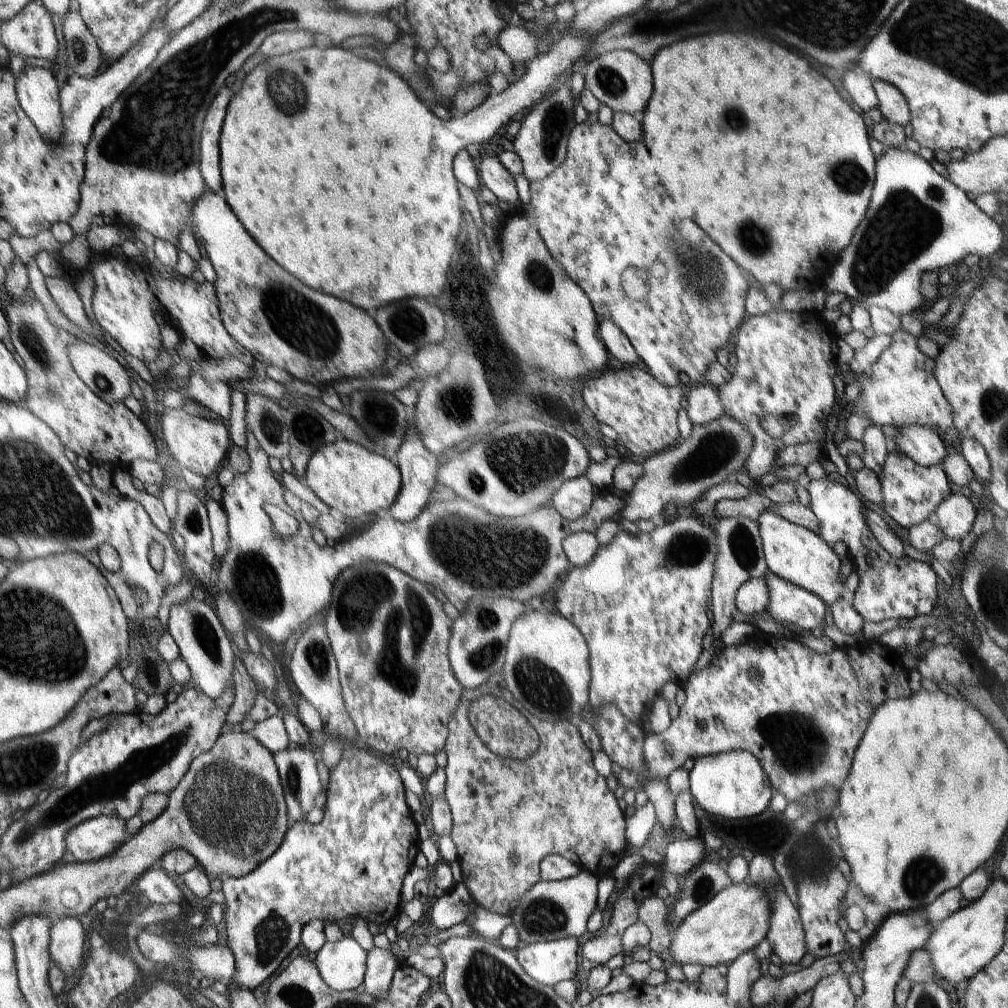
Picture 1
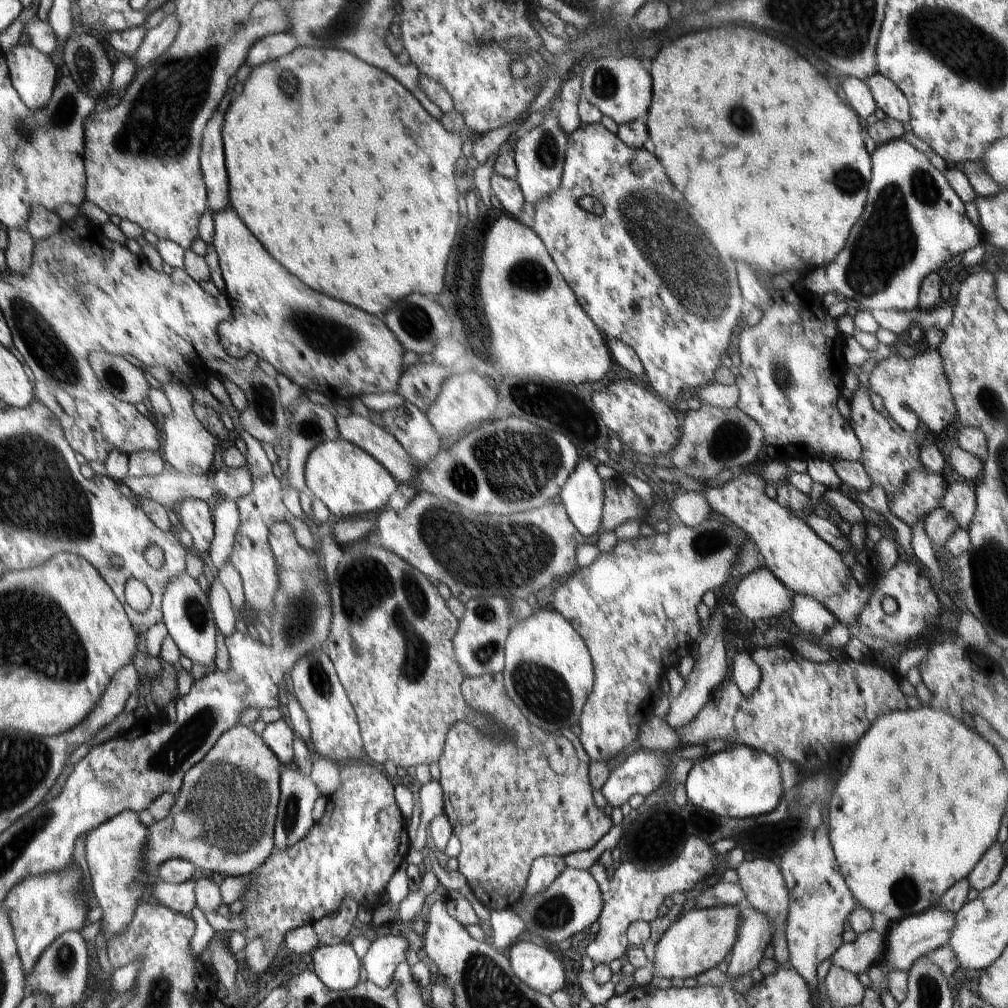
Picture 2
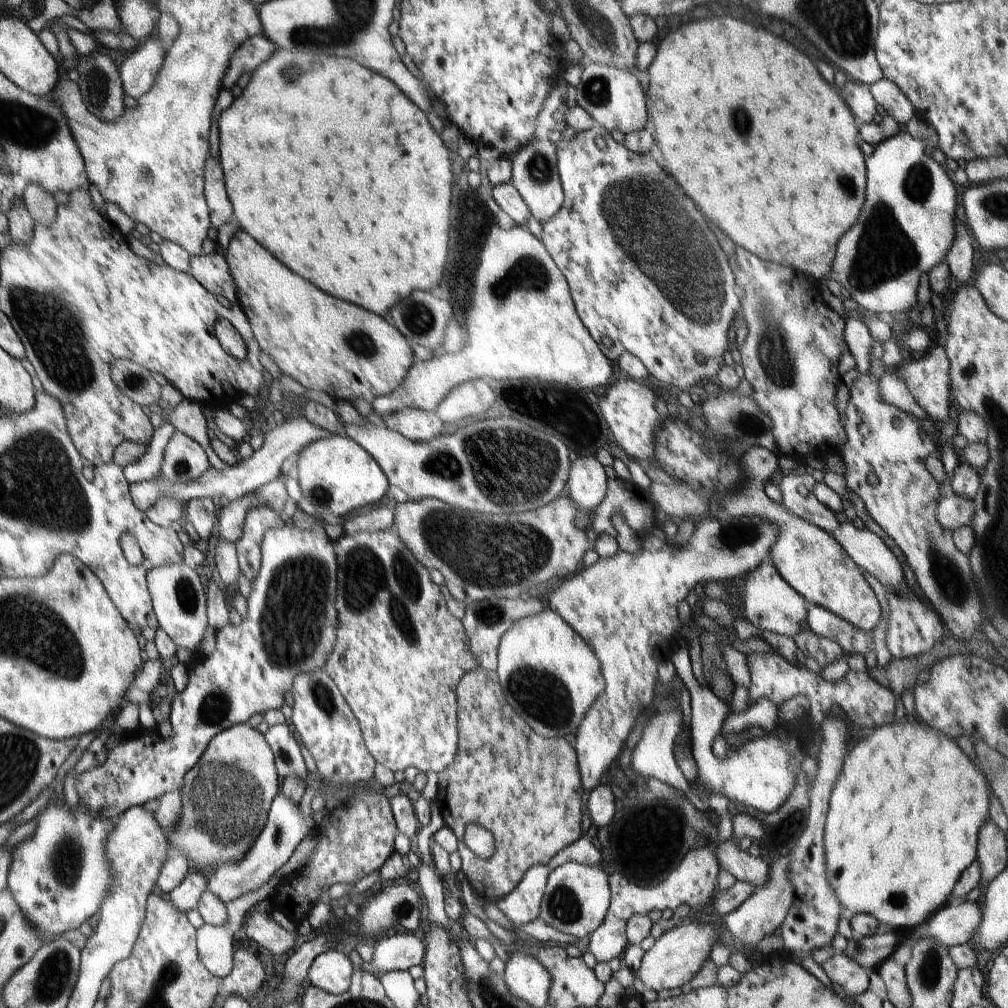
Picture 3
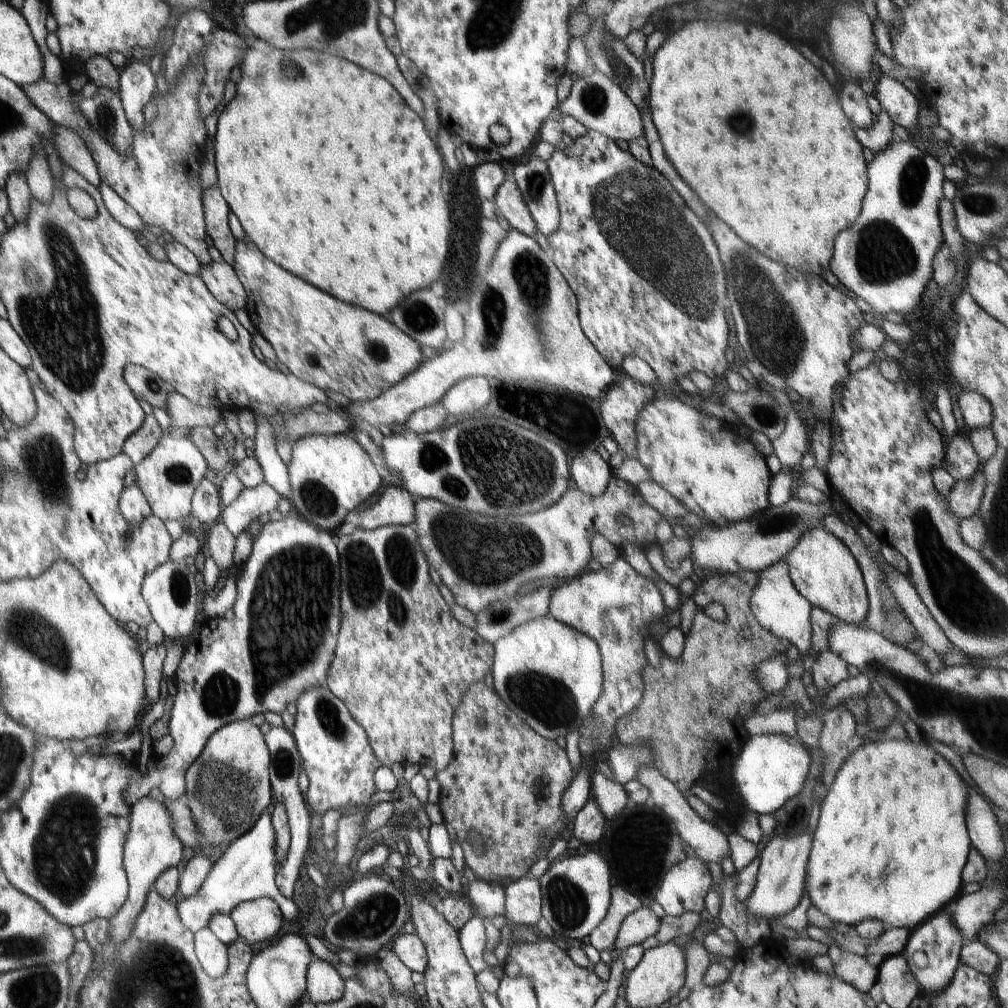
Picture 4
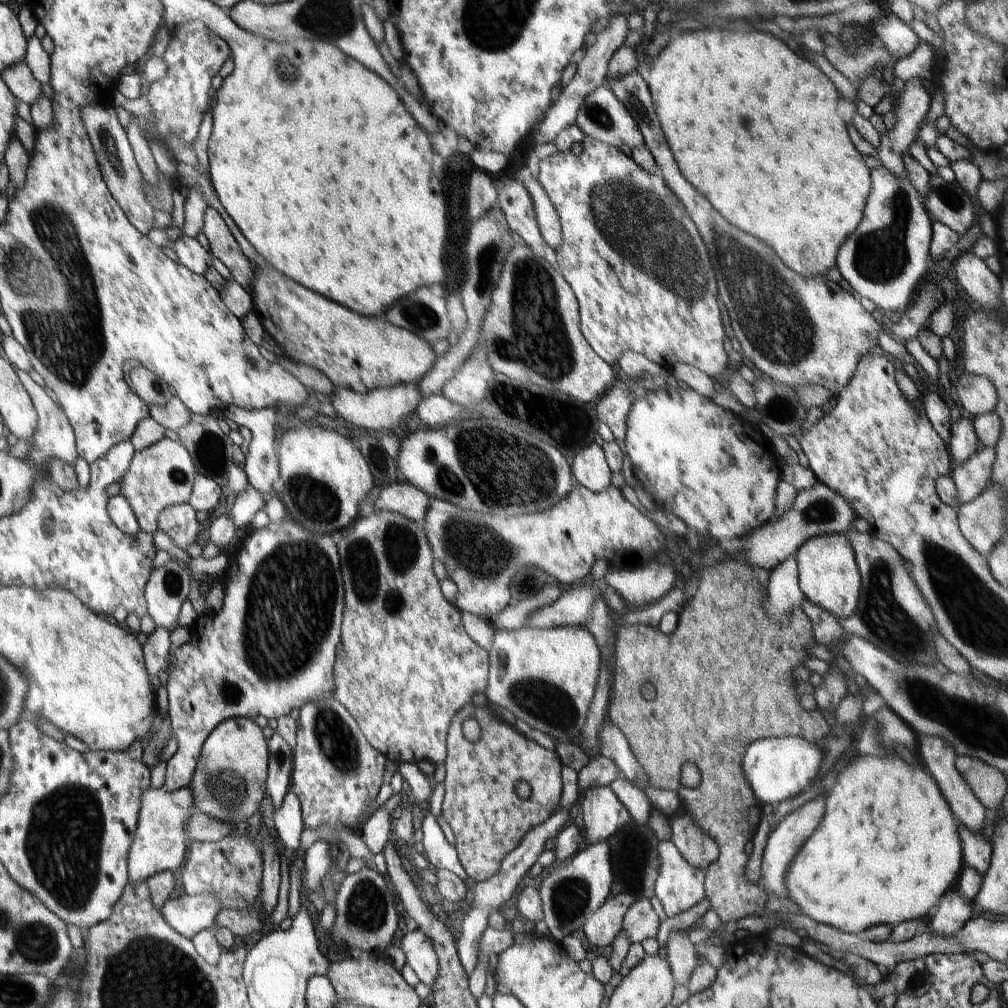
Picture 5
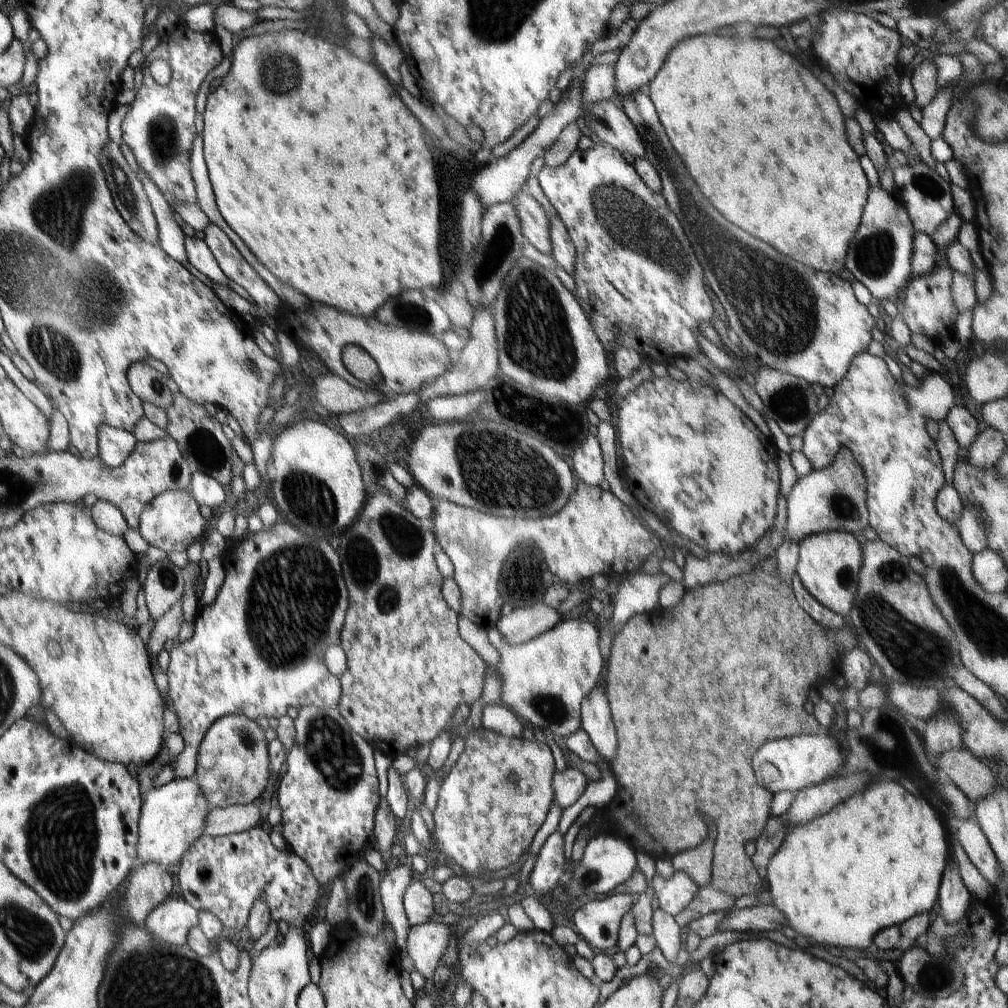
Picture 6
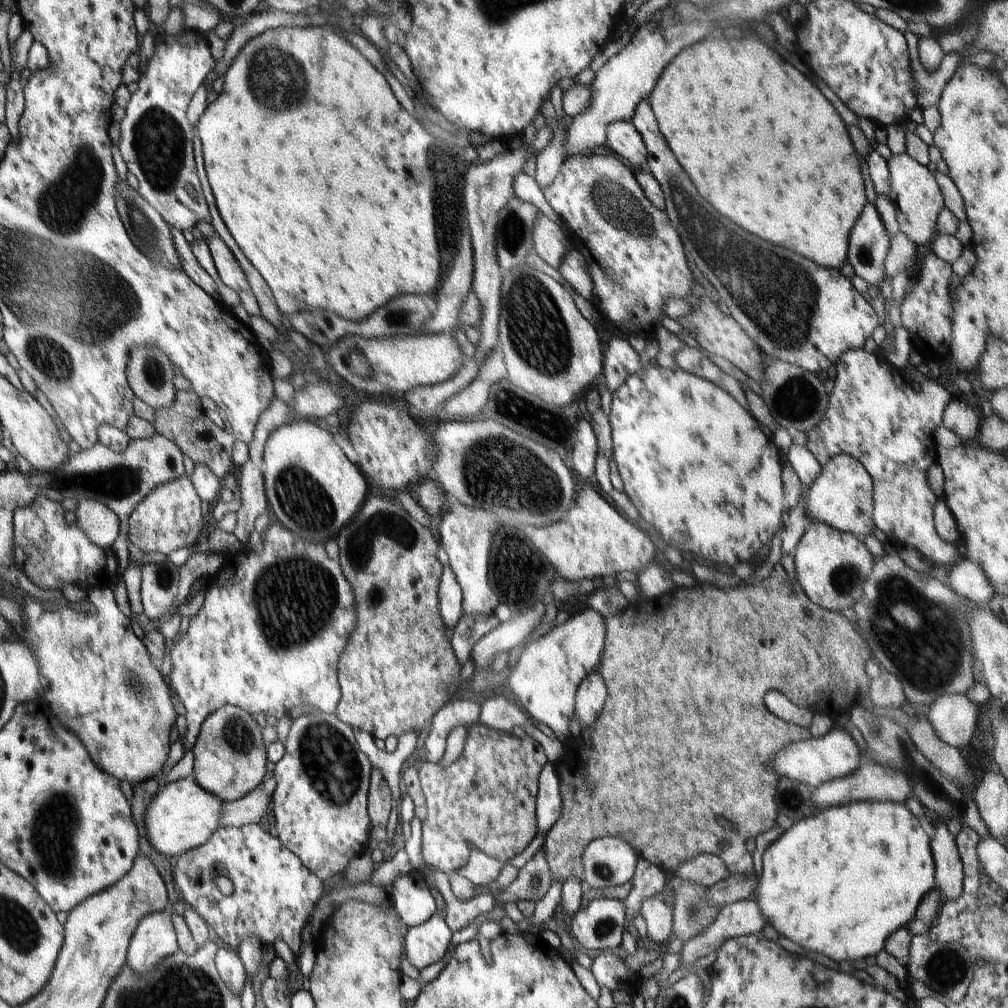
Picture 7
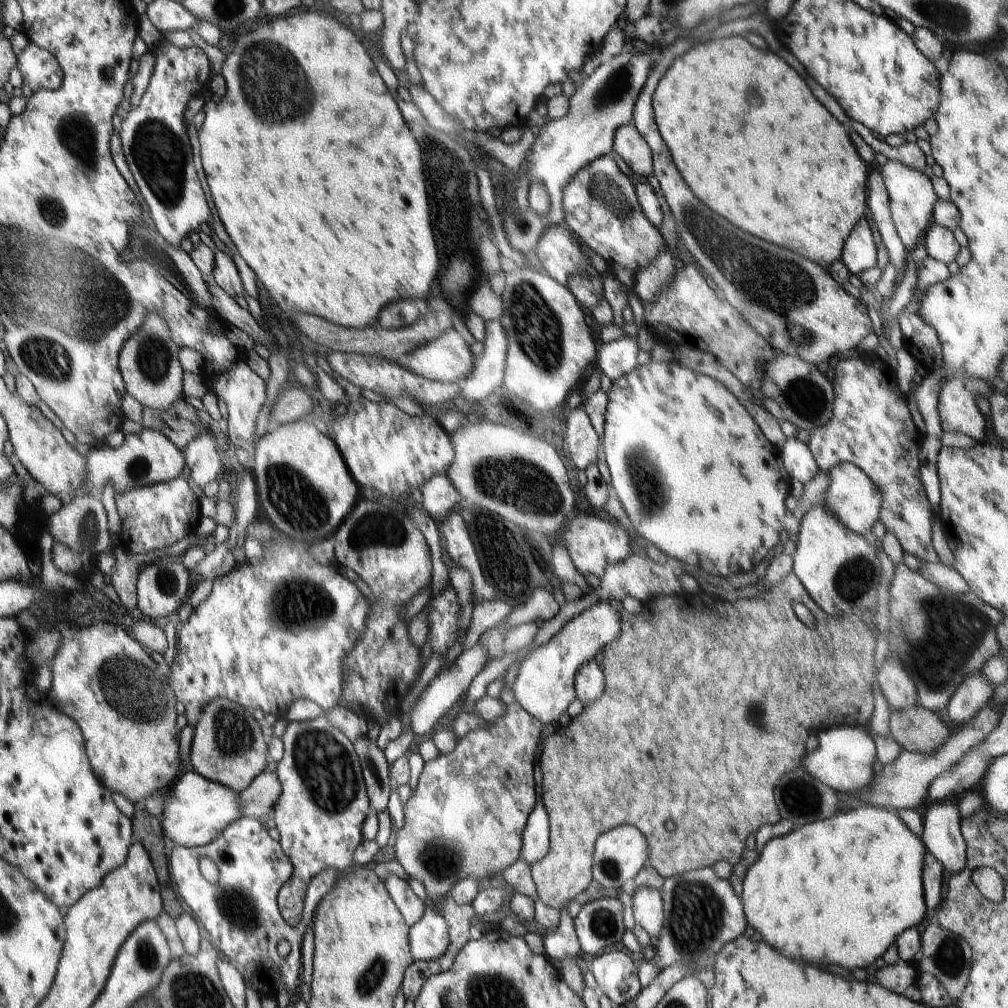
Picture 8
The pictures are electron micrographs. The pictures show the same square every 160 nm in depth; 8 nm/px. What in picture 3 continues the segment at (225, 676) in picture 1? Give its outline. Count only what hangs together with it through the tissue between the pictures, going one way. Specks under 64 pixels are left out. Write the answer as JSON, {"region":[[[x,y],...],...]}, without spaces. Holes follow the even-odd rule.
{"region":[[[182,562],[180,564],[171,564],[165,567],[156,567],[153,568],[152,570],[149,570],[146,573],[147,576],[147,589],[152,601],[152,606],[158,621],[158,624],[160,627],[162,627],[162,630],[168,634],[168,636],[173,640],[173,643],[176,646],[182,646],[185,648],[188,648],[188,650],[193,650],[195,654],[196,653],[196,648],[200,644],[200,640],[202,640],[202,636],[204,636],[204,631],[206,630],[206,627],[208,626],[208,620],[206,618],[206,594],[204,593],[204,588],[202,587],[203,584],[200,581],[200,577],[196,573],[195,569],[192,569],[186,565],[186,563]]]}

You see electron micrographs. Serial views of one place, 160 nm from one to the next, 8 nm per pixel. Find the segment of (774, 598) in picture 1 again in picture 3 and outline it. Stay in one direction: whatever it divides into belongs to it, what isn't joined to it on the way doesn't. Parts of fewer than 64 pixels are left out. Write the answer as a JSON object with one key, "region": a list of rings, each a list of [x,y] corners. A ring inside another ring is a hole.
{"region":[[[807,601],[807,622],[818,636],[833,640],[845,654],[865,656],[874,648],[871,634],[866,634],[833,612]]]}

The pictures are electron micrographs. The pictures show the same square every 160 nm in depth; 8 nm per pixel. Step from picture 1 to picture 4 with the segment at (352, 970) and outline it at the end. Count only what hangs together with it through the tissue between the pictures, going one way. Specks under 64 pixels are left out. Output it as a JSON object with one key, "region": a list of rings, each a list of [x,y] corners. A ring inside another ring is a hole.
{"region":[[[313,956],[307,971],[307,991],[312,1003],[336,1002],[342,998],[345,987],[346,982],[328,962]]]}

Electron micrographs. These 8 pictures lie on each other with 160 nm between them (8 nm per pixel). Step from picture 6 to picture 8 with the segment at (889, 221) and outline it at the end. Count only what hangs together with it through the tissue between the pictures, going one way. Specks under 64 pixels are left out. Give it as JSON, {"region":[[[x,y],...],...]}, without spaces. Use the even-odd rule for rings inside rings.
{"region":[[[862,217],[851,230],[843,246],[841,261],[857,276],[876,267],[876,244],[870,226]]]}

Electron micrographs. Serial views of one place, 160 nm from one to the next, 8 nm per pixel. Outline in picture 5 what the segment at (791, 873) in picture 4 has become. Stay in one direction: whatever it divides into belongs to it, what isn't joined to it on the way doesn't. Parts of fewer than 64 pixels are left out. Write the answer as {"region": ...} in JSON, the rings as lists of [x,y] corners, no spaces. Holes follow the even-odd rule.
{"region":[[[828,794],[820,795],[798,807],[793,812],[788,813],[781,818],[781,821],[776,824],[776,828],[768,835],[761,864],[762,878],[758,882],[759,885],[764,887],[767,894],[772,892],[772,894],[777,894],[778,896],[788,897],[788,891],[783,879],[786,868],[788,868],[792,857],[798,852],[804,841],[809,836],[812,836],[812,833],[822,822],[827,796]]]}

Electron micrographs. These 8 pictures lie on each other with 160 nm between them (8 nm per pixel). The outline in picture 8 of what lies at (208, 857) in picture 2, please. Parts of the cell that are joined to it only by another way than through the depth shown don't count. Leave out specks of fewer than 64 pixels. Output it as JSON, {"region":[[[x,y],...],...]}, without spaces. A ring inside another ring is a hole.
{"region":[[[221,698],[206,703],[193,733],[189,757],[193,771],[205,779],[219,782],[239,793],[266,770],[269,745],[264,743],[264,734],[258,721],[254,719],[252,710],[241,704]]]}

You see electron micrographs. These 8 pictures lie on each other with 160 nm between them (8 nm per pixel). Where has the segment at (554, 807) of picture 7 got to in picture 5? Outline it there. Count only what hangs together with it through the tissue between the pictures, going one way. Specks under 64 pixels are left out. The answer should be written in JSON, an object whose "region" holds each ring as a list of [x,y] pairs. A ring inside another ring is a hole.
{"region":[[[598,755],[577,772],[577,788],[587,791],[592,787],[605,787],[622,778],[619,768],[612,759]]]}

